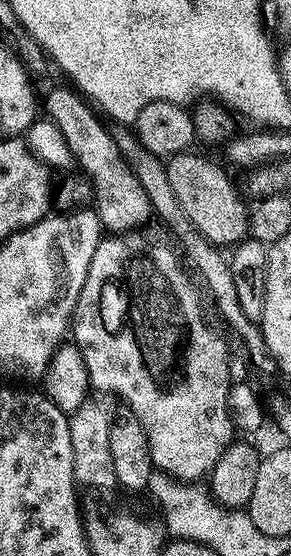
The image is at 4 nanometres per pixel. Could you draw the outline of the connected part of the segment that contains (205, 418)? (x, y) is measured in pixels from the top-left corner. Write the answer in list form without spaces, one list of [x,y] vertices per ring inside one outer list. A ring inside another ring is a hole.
[[[120,234],[101,239],[82,294],[78,294],[70,336],[86,362],[89,385],[100,394],[120,395],[142,422],[153,465],[161,473],[190,482],[211,473],[234,436],[228,414],[230,349],[218,333],[204,325],[200,300],[187,274],[180,272],[175,254],[168,248],[140,248],[138,241],[128,239],[132,238]]]

